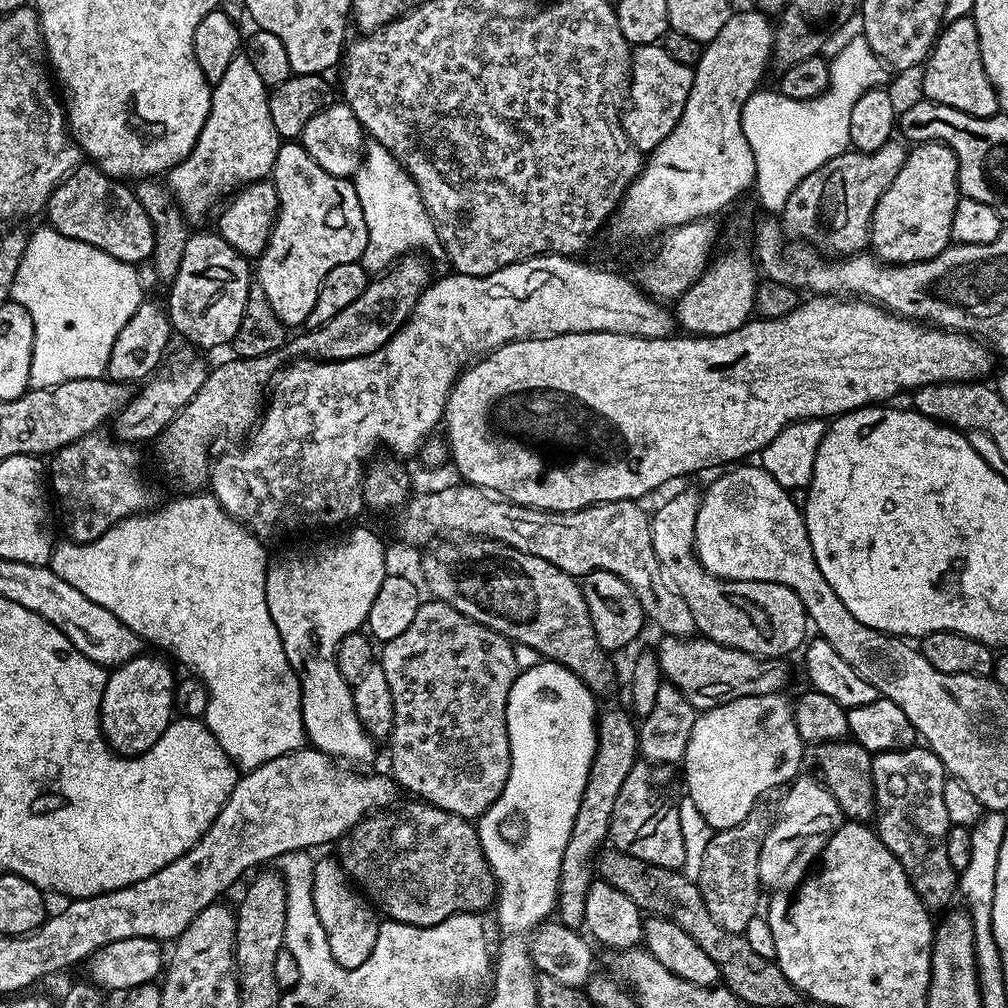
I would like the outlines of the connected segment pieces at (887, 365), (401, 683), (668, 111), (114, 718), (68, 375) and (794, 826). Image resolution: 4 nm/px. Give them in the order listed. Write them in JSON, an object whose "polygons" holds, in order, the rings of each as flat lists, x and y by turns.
{"polygons":[[[816,294,808,299,780,320,752,318,738,330,730,330,730,334,721,336,673,334,663,338,646,338,609,332,571,332,504,344,469,364,457,376,456,385,448,395,442,429,444,428,443,435,446,437,451,463,456,463,461,481,474,484,514,504,540,508,544,512,577,512,579,508,588,508,592,504,605,504,615,500,639,501,640,496,678,479,679,476,688,476,703,468,719,469,721,466,747,461,744,460,747,456,755,457,793,420,835,418,856,408,891,401,888,399,899,392,908,394,927,384,976,382,984,378,992,368,993,349,983,339,969,333,953,332,935,326,918,326,917,321,910,320,907,316,898,316,863,298,837,298,832,294]],[[428,598,421,603,418,614,414,614,414,622,398,638,387,641,379,649,378,663,380,668,386,674,386,682,390,686,392,695,392,734,390,743,392,743,392,769,390,775,401,789,413,792,413,797,421,801,433,804,436,808,441,808,447,812,453,812,465,818,478,818,489,808,502,794,506,786,506,778,510,774,510,738,508,737,508,727,506,726,506,698,510,694,510,686,514,686,516,681,517,666,514,658,513,641,507,640,502,634,498,634,492,628,482,626,474,622,466,614,454,610,446,602,435,598]],[[641,44,633,51,632,82,626,97,632,105,623,109,622,119,630,142,642,154,653,152,682,118,686,98,690,98,692,74,689,65,678,62,660,44]],[[141,654,130,662,119,664,107,673,104,681,104,693,98,709,98,727,104,731,104,740,117,756,140,756,146,750,157,747,165,739,168,725,174,719,172,691,176,689,176,680,172,668,156,656]],[[43,226,29,235,26,254,22,254,22,266,14,274,11,299,21,304,34,322,34,346,30,358,30,385,32,388,58,386,78,378,101,378,108,371,110,350,114,350,114,338,122,334,122,326,130,322,134,310,146,298,140,285,137,265,127,264,98,246,66,238,50,226]],[[797,775,787,785,785,798,778,807,778,815,761,847,761,857,758,858,761,885,778,883,799,860,819,857,821,845,839,830,842,823,842,813,838,802,834,802,834,794,830,794,830,790,815,775,804,775]]]}

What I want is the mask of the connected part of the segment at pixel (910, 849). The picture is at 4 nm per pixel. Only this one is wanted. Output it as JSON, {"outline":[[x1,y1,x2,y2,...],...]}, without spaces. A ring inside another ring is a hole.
{"outline":[[913,746,906,750,898,750,897,752,878,752,872,757,872,777,874,778,874,790,876,791,876,815,874,817,874,824,880,833,880,840,892,851,894,858,898,858,898,862,902,862,902,866,906,870,906,874,910,878,910,882,914,886,918,898,924,903,924,907,929,910,935,910,935,908,940,908,939,910,947,909,949,905,951,905,948,903,951,902,952,896,954,900,958,892,958,873,954,866,950,864,950,859,947,857,947,838,950,829,950,817,946,814,946,802,942,799,946,779,944,764,933,754,932,749,927,746]]}

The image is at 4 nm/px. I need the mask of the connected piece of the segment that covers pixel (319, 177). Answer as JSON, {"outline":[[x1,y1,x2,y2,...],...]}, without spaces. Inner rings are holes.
{"outline":[[298,142,281,143,278,154,274,158,274,166,270,173,270,179,277,188,278,202,280,203,279,212,275,216,272,223,272,232,269,234,268,245,259,256,258,263,254,268,255,279,262,286,262,290,266,290,266,302,270,302,270,306,274,306,274,314,278,314,278,318,285,326,293,326,292,324,307,325,310,310,314,310,314,301,318,298,318,290,322,286,322,278,326,274,330,274,330,270,334,270,334,266,342,266,343,264,357,263,363,257,366,250,366,218,362,214,362,206,358,202,358,194,356,193,355,183,351,179,335,176,326,170,322,170,322,166,318,166,318,162,314,162,314,158,310,158,310,154]]}

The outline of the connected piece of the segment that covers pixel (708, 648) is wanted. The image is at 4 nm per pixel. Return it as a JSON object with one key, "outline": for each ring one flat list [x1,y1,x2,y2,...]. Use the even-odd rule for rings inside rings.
{"outline":[[667,634,659,637,660,648,655,649,656,658,660,661,660,670,663,679,683,694,697,710,717,708,726,702,734,702,738,698,747,696,769,696,775,692,783,693,788,684,788,668,785,661,780,658,765,658,755,656,749,652,743,652,737,648,727,648,725,644,719,644,707,638,685,638,682,636,669,636]]}

